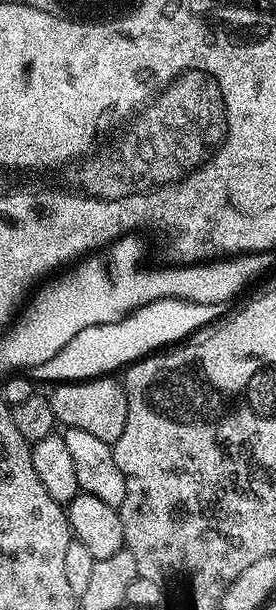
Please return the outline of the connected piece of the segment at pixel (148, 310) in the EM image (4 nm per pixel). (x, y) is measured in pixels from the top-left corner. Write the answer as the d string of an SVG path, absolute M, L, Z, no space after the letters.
M174 297L153 301L142 305L116 324L98 324L96 327L85 328L71 342L66 343L52 359L30 369L28 375L36 383L61 383L90 380L93 377L114 373L118 368L121 370L151 353L184 341L196 330L225 316L228 311L226 308L228 307L225 302L196 304Z

